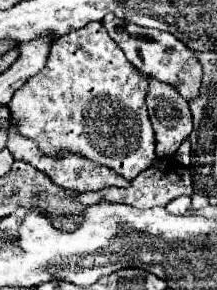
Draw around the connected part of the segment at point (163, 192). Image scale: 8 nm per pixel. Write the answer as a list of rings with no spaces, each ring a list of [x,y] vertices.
[[[156,159],[144,173],[140,173],[130,187],[120,189],[120,187],[106,187],[102,191],[96,193],[82,193],[82,203],[84,205],[96,205],[100,201],[108,201],[108,203],[122,203],[122,205],[134,205],[138,209],[150,209],[154,205],[158,207],[166,207],[172,199],[180,197],[180,195],[190,195],[192,193],[192,179],[190,179],[190,171],[180,165],[176,159]]]

